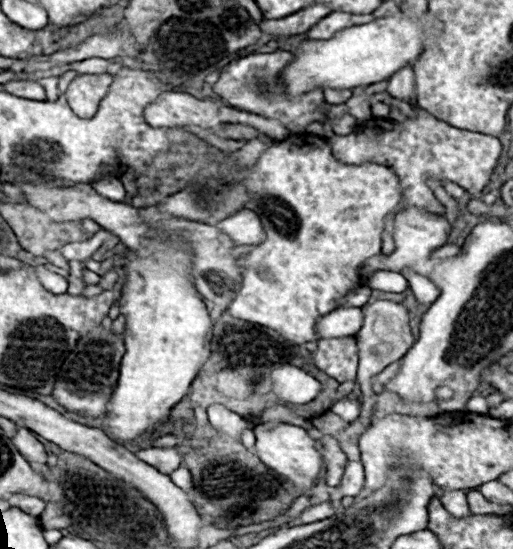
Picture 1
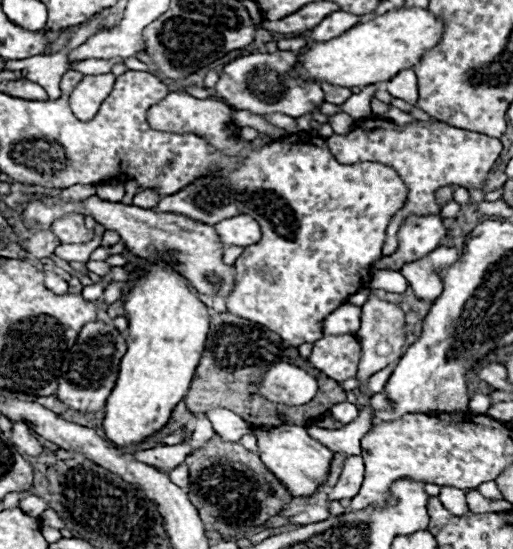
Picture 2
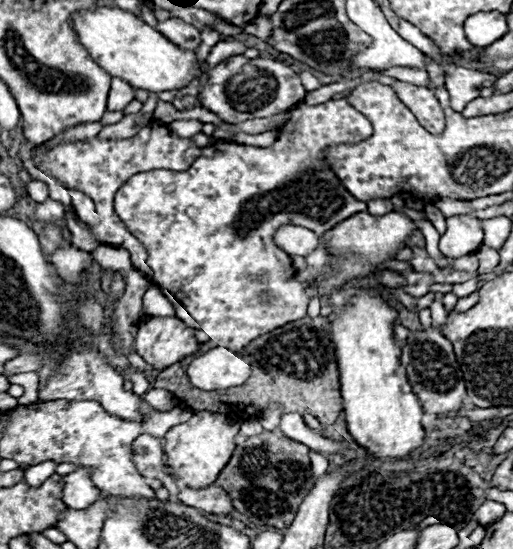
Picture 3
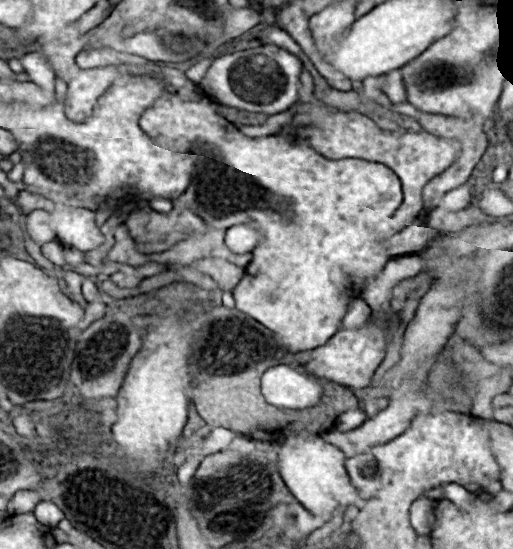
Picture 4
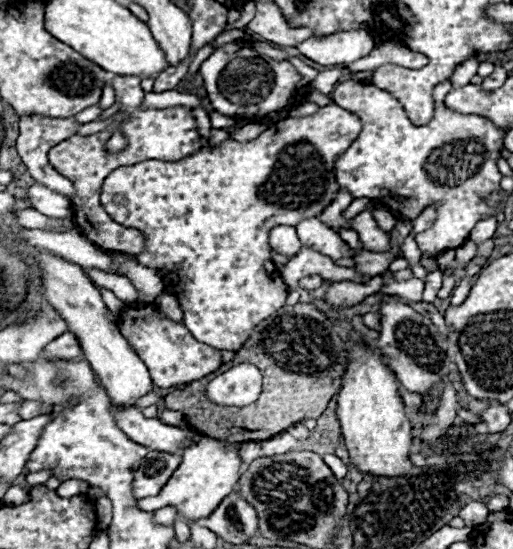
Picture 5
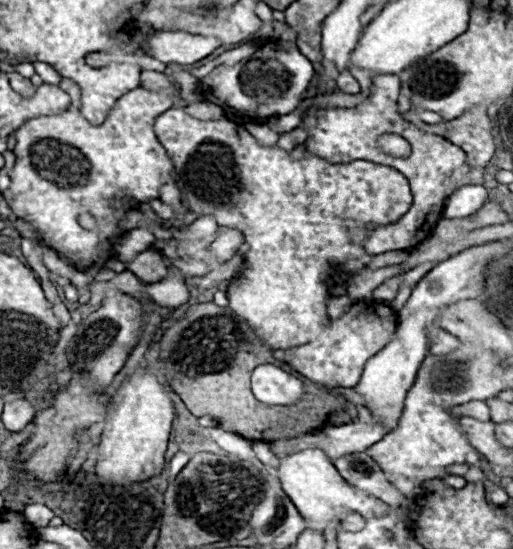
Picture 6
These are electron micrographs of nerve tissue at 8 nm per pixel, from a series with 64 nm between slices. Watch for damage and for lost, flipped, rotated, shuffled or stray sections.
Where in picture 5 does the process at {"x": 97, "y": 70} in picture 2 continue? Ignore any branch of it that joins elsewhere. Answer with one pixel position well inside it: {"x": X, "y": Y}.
{"x": 390, "y": 53}

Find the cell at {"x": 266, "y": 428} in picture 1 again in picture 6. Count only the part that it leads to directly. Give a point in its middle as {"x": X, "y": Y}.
{"x": 321, "y": 495}

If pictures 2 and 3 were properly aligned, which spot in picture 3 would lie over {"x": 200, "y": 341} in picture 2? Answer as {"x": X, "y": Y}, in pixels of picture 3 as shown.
{"x": 330, "y": 351}

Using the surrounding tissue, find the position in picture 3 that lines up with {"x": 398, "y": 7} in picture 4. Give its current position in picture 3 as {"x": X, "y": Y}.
{"x": 115, "y": 15}

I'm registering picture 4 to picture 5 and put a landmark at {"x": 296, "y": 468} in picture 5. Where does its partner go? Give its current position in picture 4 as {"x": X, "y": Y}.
{"x": 226, "y": 470}

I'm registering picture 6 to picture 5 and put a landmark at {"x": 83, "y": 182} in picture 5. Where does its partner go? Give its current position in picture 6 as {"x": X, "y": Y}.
{"x": 429, "y": 182}

